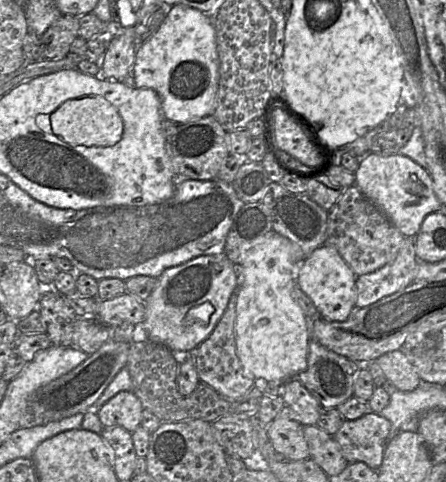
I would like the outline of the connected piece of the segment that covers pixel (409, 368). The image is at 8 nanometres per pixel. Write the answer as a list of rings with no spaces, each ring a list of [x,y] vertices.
[[[402,350],[388,352],[374,362],[382,369],[387,381],[399,391],[411,392],[421,384],[416,368]]]

